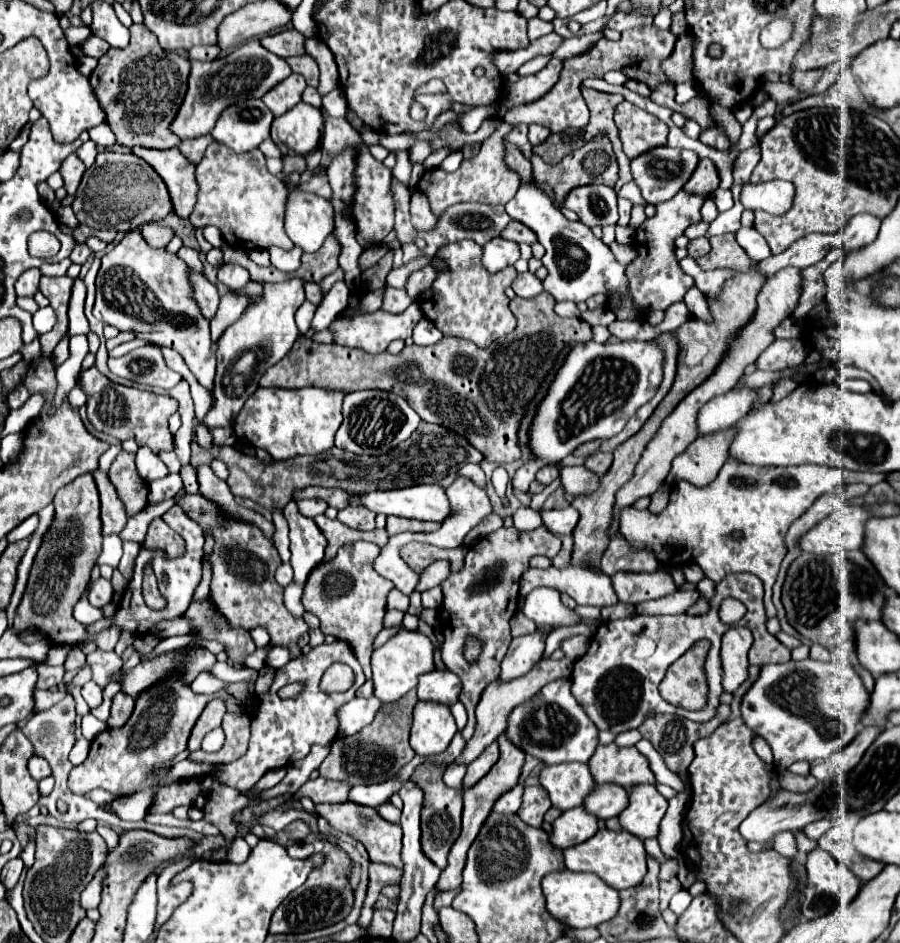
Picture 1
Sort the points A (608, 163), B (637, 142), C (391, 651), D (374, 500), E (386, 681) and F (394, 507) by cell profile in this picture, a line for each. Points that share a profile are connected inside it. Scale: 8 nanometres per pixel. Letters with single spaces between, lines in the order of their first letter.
A
B
C E
D F

